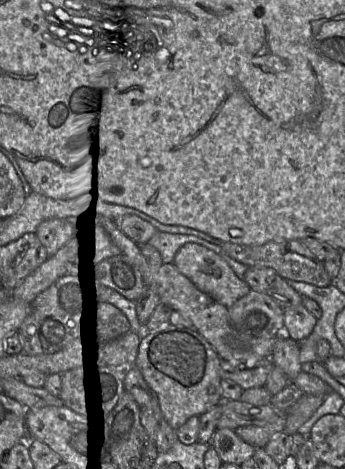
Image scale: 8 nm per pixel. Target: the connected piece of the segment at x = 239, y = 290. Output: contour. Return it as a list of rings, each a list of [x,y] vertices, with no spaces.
[[[195,243],[184,244],[176,253],[173,265],[201,292],[227,308],[250,291],[250,287],[245,280],[239,278],[219,255],[202,245]]]

